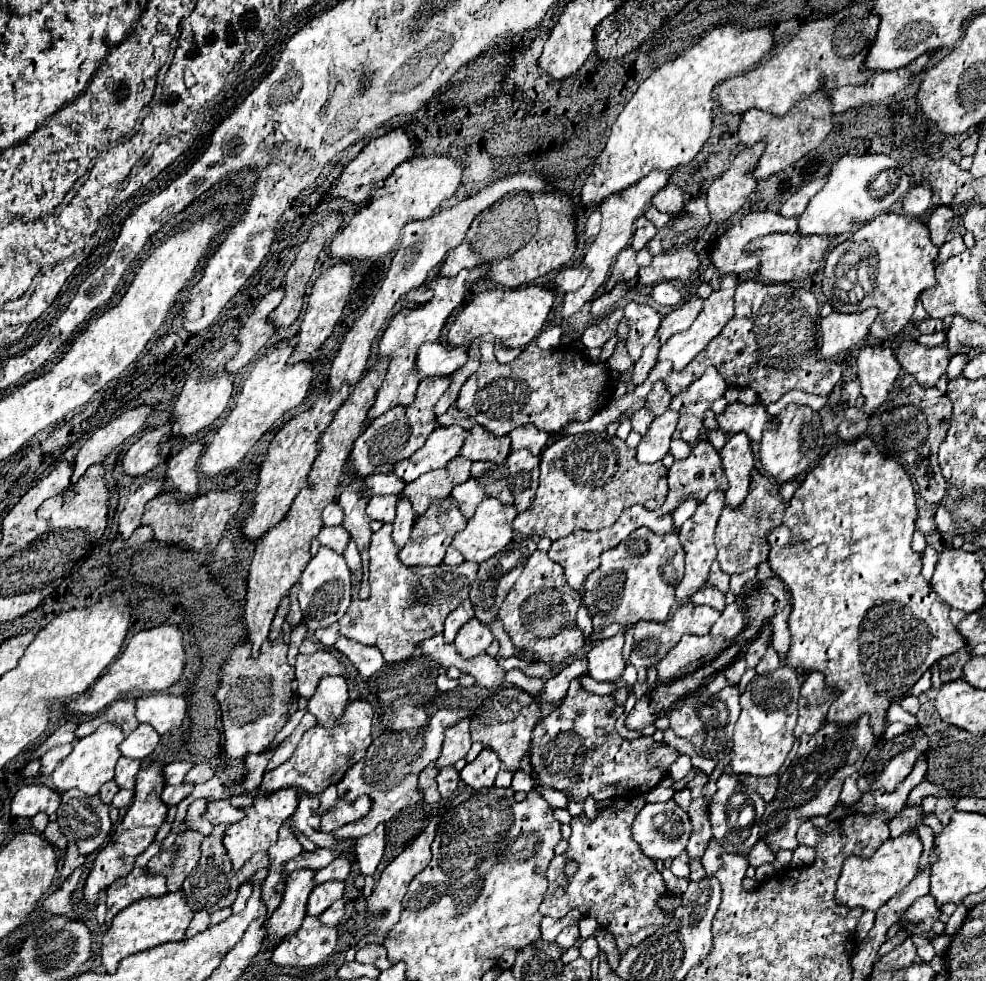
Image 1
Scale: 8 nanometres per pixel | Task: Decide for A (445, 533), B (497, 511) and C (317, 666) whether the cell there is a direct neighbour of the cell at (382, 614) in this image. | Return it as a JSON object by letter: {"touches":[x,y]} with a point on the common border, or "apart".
{"A":{"touches":[415,565]},"B":{"touches":[471,561]},"C":"apart"}

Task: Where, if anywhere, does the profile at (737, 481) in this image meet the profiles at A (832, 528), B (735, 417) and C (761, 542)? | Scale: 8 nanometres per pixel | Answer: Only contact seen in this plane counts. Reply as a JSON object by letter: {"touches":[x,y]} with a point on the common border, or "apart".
{"A":"apart","B":{"touches":[746,436]},"C":{"touches":[745,497]}}

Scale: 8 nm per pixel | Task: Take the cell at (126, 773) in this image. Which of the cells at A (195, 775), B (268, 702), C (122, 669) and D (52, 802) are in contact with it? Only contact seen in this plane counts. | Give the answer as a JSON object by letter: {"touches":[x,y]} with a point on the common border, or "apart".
{"A":"apart","B":"apart","C":"apart","D":"apart"}

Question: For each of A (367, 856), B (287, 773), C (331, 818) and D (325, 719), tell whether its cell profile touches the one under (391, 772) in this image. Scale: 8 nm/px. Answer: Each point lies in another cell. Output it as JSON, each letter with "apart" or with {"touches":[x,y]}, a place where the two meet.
{"A":{"touches":[370,832]},"B":{"touches":[357,761]},"C":{"touches":[362,816]},"D":"apart"}

